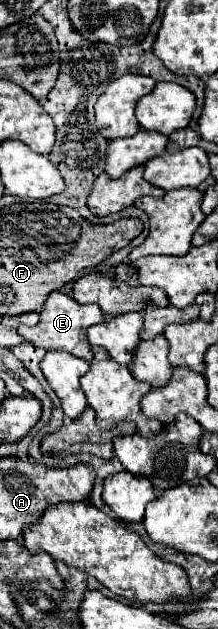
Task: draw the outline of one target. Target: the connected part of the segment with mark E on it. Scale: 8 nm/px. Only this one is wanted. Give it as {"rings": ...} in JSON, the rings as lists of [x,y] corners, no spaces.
{"rings":[[[53,291],[49,295],[45,307],[41,309],[41,321],[35,327],[21,327],[19,333],[25,337],[25,341],[33,343],[35,347],[43,347],[47,351],[67,351],[75,357],[91,361],[93,351],[87,341],[87,327],[95,325],[95,323],[103,323],[103,321],[105,321],[105,315],[101,313],[101,309],[95,303],[79,305],[73,297],[69,297],[61,291]]]}

